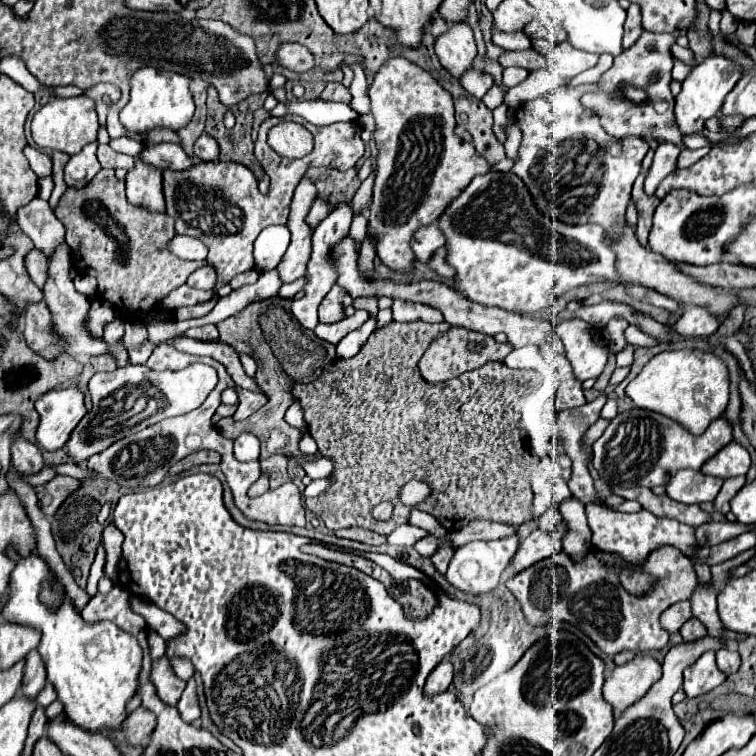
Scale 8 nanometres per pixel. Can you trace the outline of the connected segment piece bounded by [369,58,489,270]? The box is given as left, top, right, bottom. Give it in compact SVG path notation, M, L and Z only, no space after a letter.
M405 58L387 60L373 78L369 100L371 114L377 122L373 138L379 148L369 228L373 230L377 240L377 256L391 270L407 270L415 258L409 248L409 238L413 236L413 232L423 224L435 222L447 208L447 204L469 184L473 176L485 174L489 170L489 164L477 156L471 144L455 134L455 108L451 94L417 64L411 64Z

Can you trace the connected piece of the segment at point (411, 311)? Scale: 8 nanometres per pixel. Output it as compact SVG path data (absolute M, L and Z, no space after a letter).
M395 300L393 302L393 320L397 320L397 322L415 322L415 320L441 322L443 314L431 306L425 306L425 304Z

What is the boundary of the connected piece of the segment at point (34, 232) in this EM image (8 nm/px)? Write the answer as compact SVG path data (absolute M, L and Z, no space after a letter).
M39 196L33 198L27 206L19 208L15 220L19 222L21 230L33 240L33 244L45 252L45 256L49 256L53 248L65 238L63 224L57 220L49 204Z

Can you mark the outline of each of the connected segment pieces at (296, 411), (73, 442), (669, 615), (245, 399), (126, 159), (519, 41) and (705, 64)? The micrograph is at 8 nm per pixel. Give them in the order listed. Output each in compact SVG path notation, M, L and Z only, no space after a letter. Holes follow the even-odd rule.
M295 401L293 404L292 404L292 407L290 407L288 410L287 410L287 413L286 413L286 421L288 423L294 423L294 425L291 425L292 427L294 428L297 428L297 429L302 429L306 426L304 420L303 420L303 410L299 404L299 402ZM298 403L298 407L295 407L293 406L294 404Z
M195 363L179 372L155 372L145 364L127 364L113 372L97 372L89 380L89 394L93 408L77 428L71 432L67 442L67 454L75 462L85 462L89 456L103 452L113 442L127 438L163 418L187 414L200 406L217 384L216 370L206 364ZM155 410L155 414L149 414ZM127 420L127 422L123 422Z
M687 600L683 602L675 602L673 606L669 606L663 614L661 614L661 626L673 634L679 632L679 628L691 618L691 604Z
M235 386L235 392L239 396L239 404L237 404L237 410L233 414L233 420L245 420L247 416L251 416L255 410L259 410L265 404L265 398L261 394L247 392L239 386Z
M99 144L99 150L97 150L97 160L101 162L103 168L125 168L125 170L131 170L135 166L135 158L133 156L127 156L127 154L119 154L115 152L109 144Z
M493 28L491 40L505 50L527 50L527 48L531 48L531 40L523 32L501 32L501 30Z
M711 54L707 60L697 64L691 70L691 74L685 78L683 90L675 98L675 122L681 130L681 134L687 136L693 132L701 132L705 128L705 122L719 114L723 100L727 98L731 88L735 88L739 78L741 78L741 66L733 64L731 60L727 60L723 56Z

